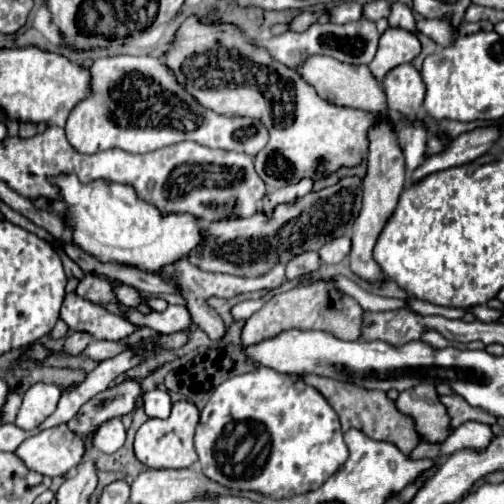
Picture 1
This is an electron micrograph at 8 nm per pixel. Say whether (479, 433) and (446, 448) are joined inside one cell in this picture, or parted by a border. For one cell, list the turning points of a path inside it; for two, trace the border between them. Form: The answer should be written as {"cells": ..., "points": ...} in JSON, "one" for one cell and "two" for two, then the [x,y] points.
{"cells":"one","points":[[462,436]]}

